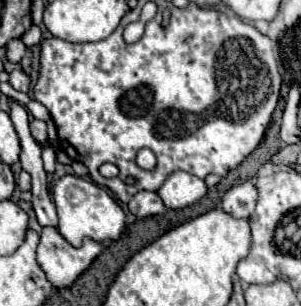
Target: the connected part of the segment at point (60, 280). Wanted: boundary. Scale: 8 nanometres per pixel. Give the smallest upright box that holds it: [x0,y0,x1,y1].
[37,227,103,289]

